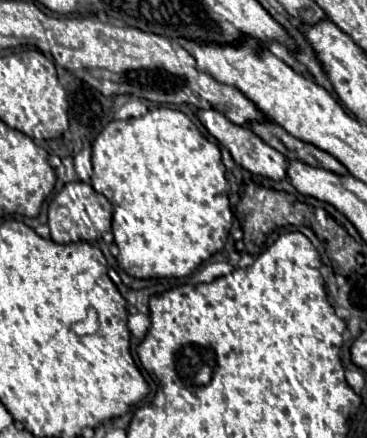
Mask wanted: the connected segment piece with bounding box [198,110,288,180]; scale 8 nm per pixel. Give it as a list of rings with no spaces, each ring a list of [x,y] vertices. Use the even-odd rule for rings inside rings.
[[[200,110],[198,112],[200,122],[206,126],[206,130],[232,154],[232,158],[246,168],[252,174],[260,174],[272,180],[284,180],[286,178],[286,170],[288,170],[288,158],[284,154],[280,154],[278,150],[274,150],[272,146],[268,146],[264,140],[260,140],[250,128],[232,124],[224,114],[216,112],[216,110]]]

